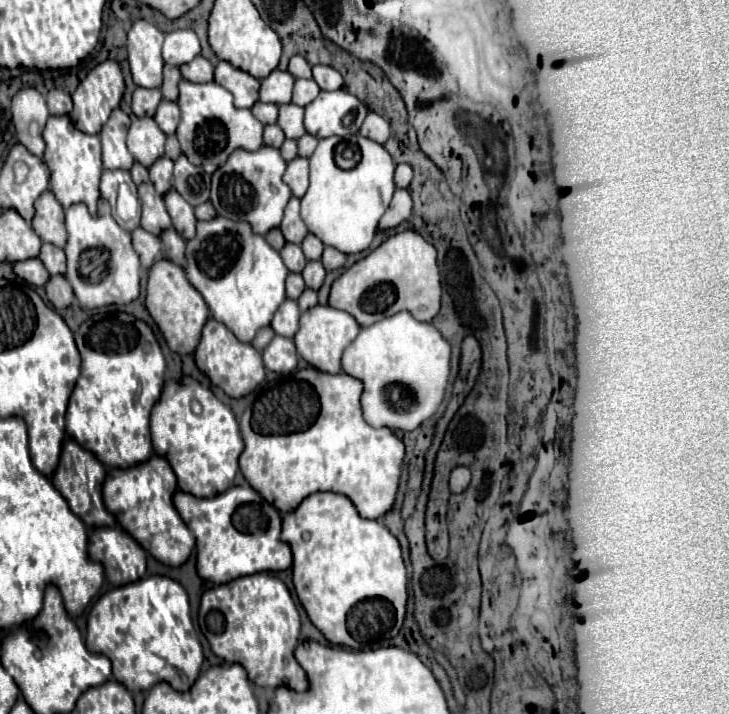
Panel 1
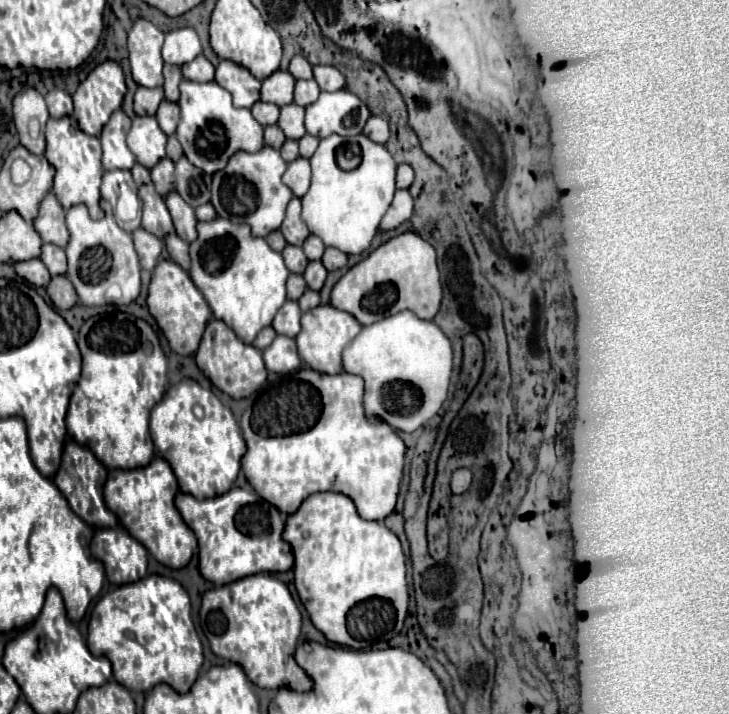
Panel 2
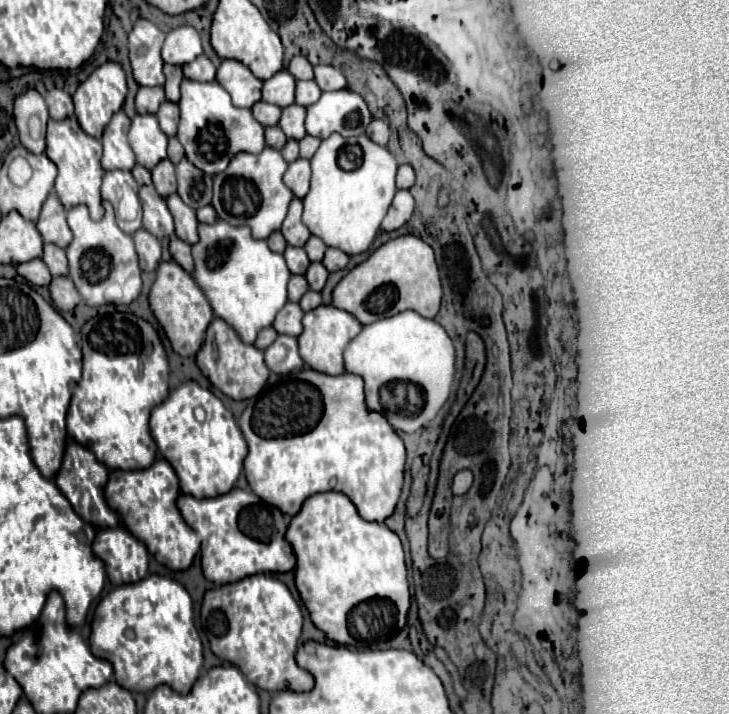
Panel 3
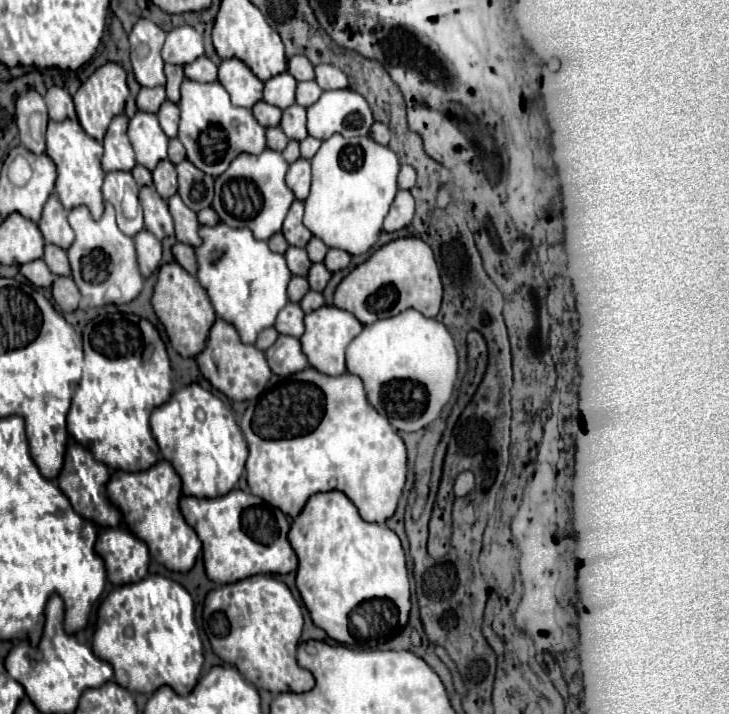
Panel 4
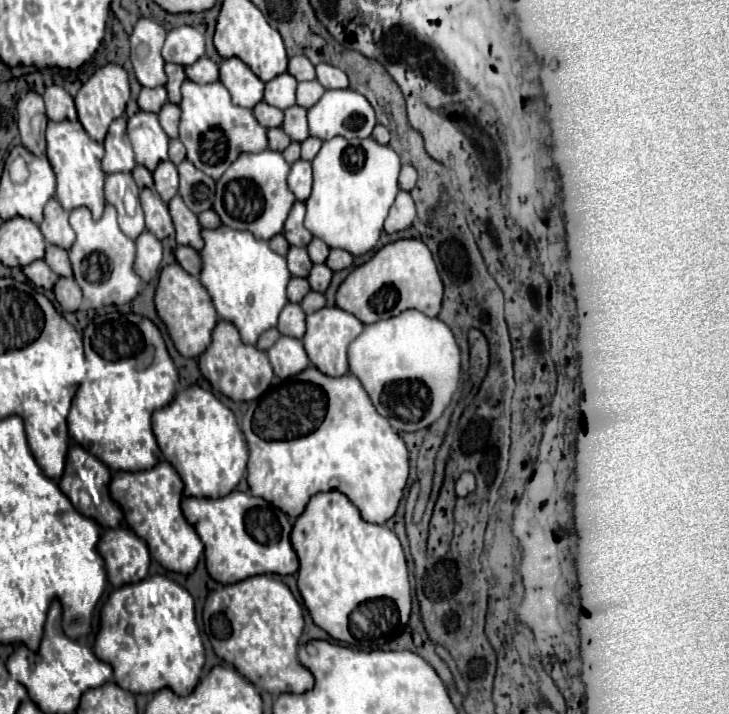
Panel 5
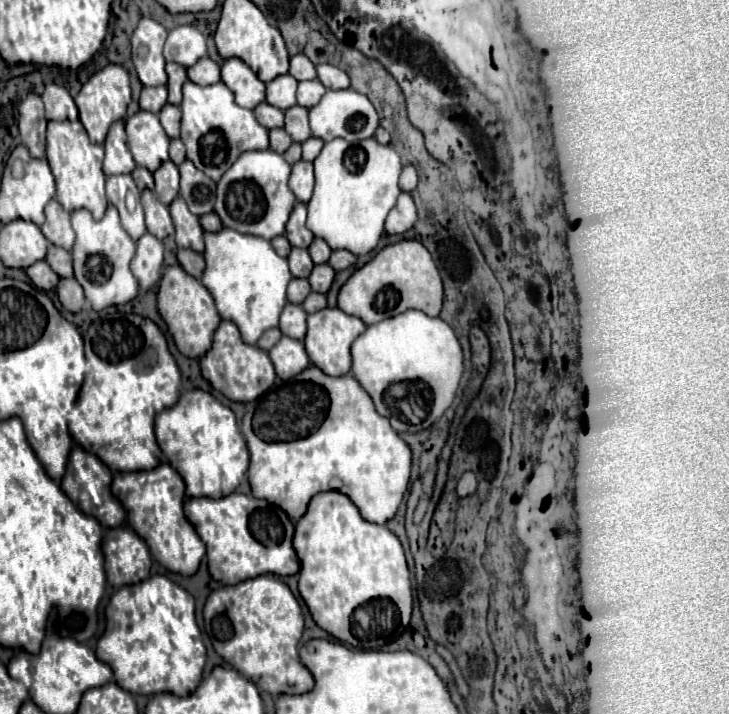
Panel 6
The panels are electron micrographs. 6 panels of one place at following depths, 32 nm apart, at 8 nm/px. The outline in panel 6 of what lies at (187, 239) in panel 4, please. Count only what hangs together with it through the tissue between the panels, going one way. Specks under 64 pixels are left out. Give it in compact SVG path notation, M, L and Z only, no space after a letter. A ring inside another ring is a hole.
M178 196L170 204L170 216L176 226L176 244L178 248L188 248L194 252L204 252L204 230L200 228L200 220L188 210L184 200Z

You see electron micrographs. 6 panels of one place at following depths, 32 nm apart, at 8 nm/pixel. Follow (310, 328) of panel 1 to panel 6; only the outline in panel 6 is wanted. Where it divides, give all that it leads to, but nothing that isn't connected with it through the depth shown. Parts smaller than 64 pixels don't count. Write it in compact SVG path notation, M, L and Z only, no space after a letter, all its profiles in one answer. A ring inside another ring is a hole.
M324 308L320 312L314 312L308 316L308 334L304 338L306 352L310 356L310 362L318 368L322 368L328 376L344 376L352 368L352 354L350 346L352 342L366 330L366 324L350 314L344 314L340 308Z

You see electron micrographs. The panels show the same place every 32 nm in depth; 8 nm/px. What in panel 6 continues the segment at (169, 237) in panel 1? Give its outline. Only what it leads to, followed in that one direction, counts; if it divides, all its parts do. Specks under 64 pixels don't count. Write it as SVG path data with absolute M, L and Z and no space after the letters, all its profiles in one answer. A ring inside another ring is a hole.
M178 250L180 266L194 278L202 278L204 274L204 256L192 250Z

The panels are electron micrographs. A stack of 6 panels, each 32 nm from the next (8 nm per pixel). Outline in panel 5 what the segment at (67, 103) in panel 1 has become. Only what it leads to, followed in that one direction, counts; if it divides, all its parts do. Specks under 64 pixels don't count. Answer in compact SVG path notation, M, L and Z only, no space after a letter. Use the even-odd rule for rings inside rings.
M48 86L44 92L48 120L76 120L76 106L72 96L62 86Z

